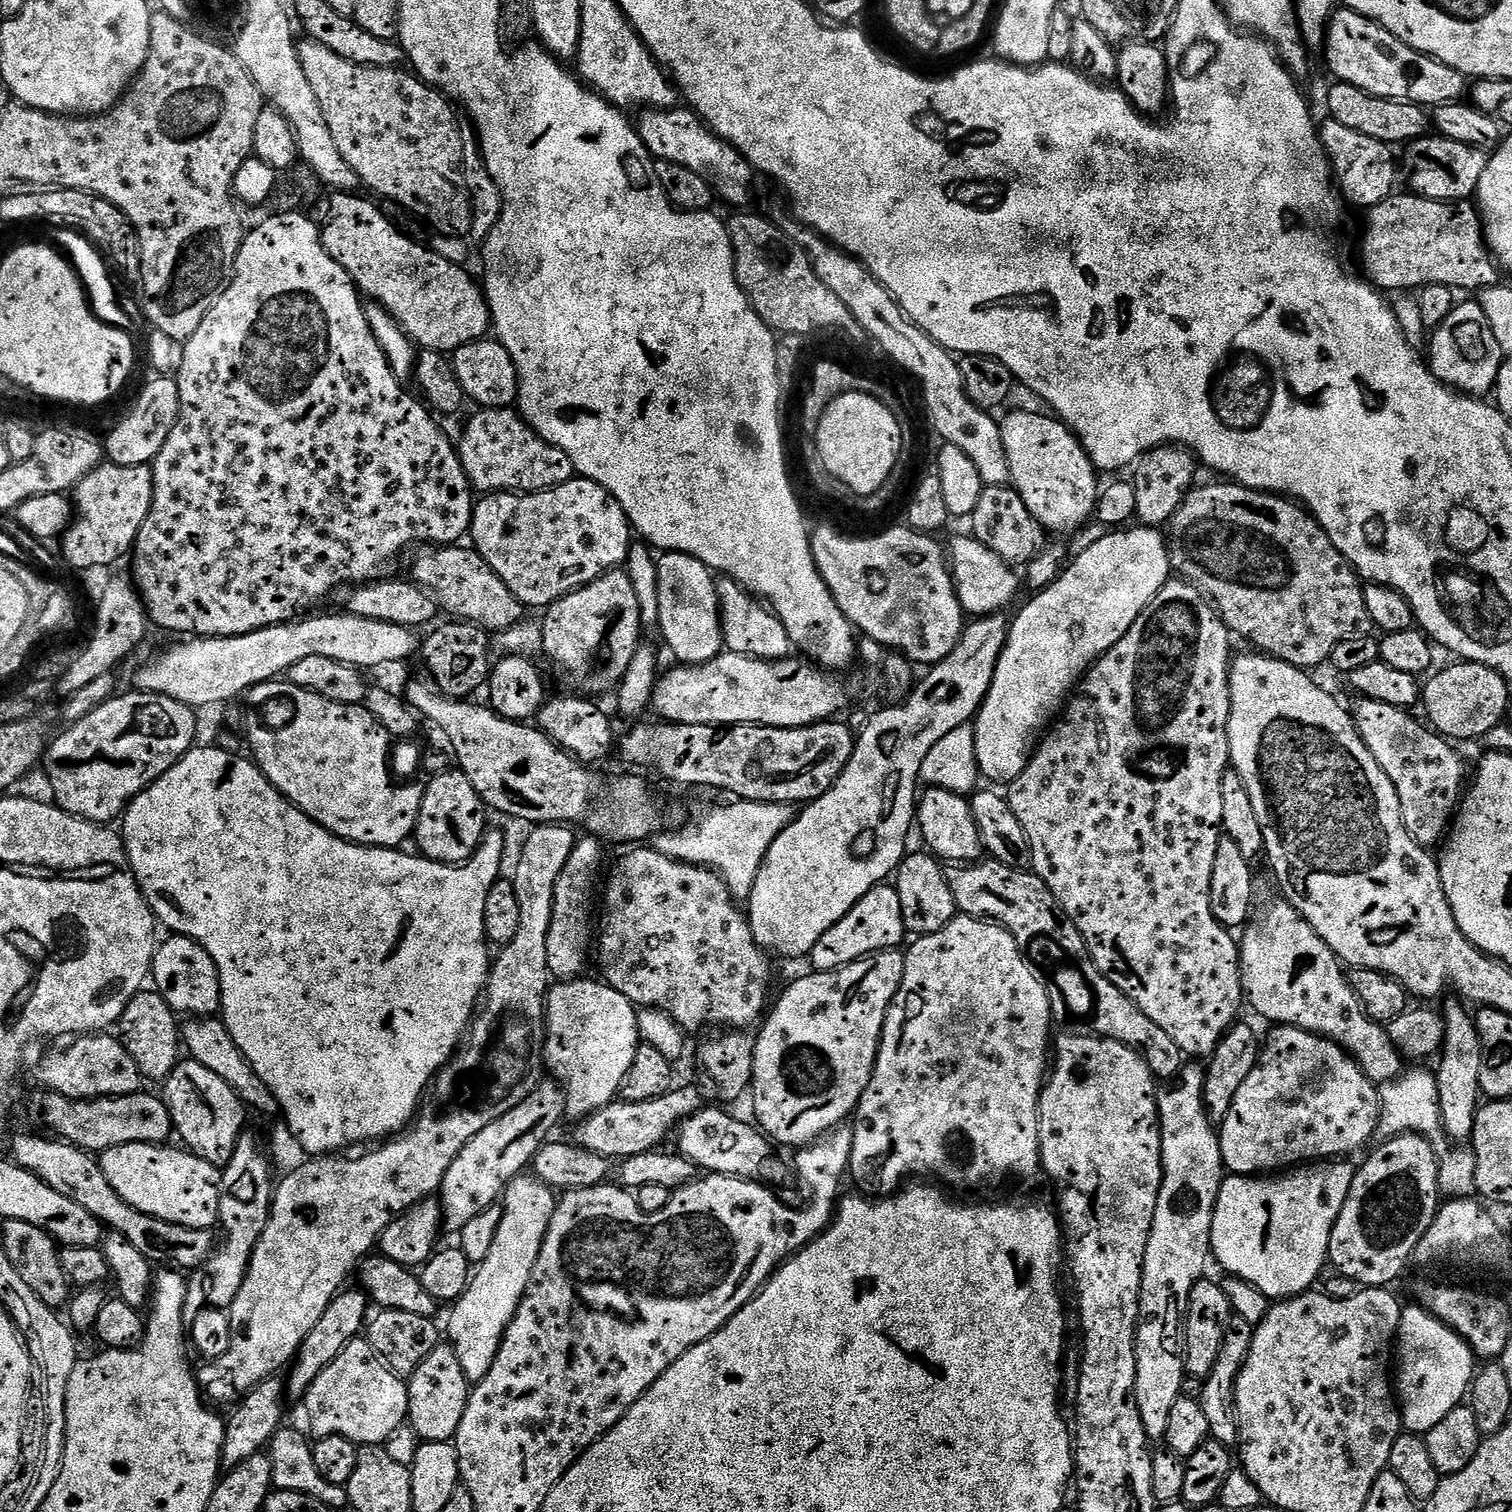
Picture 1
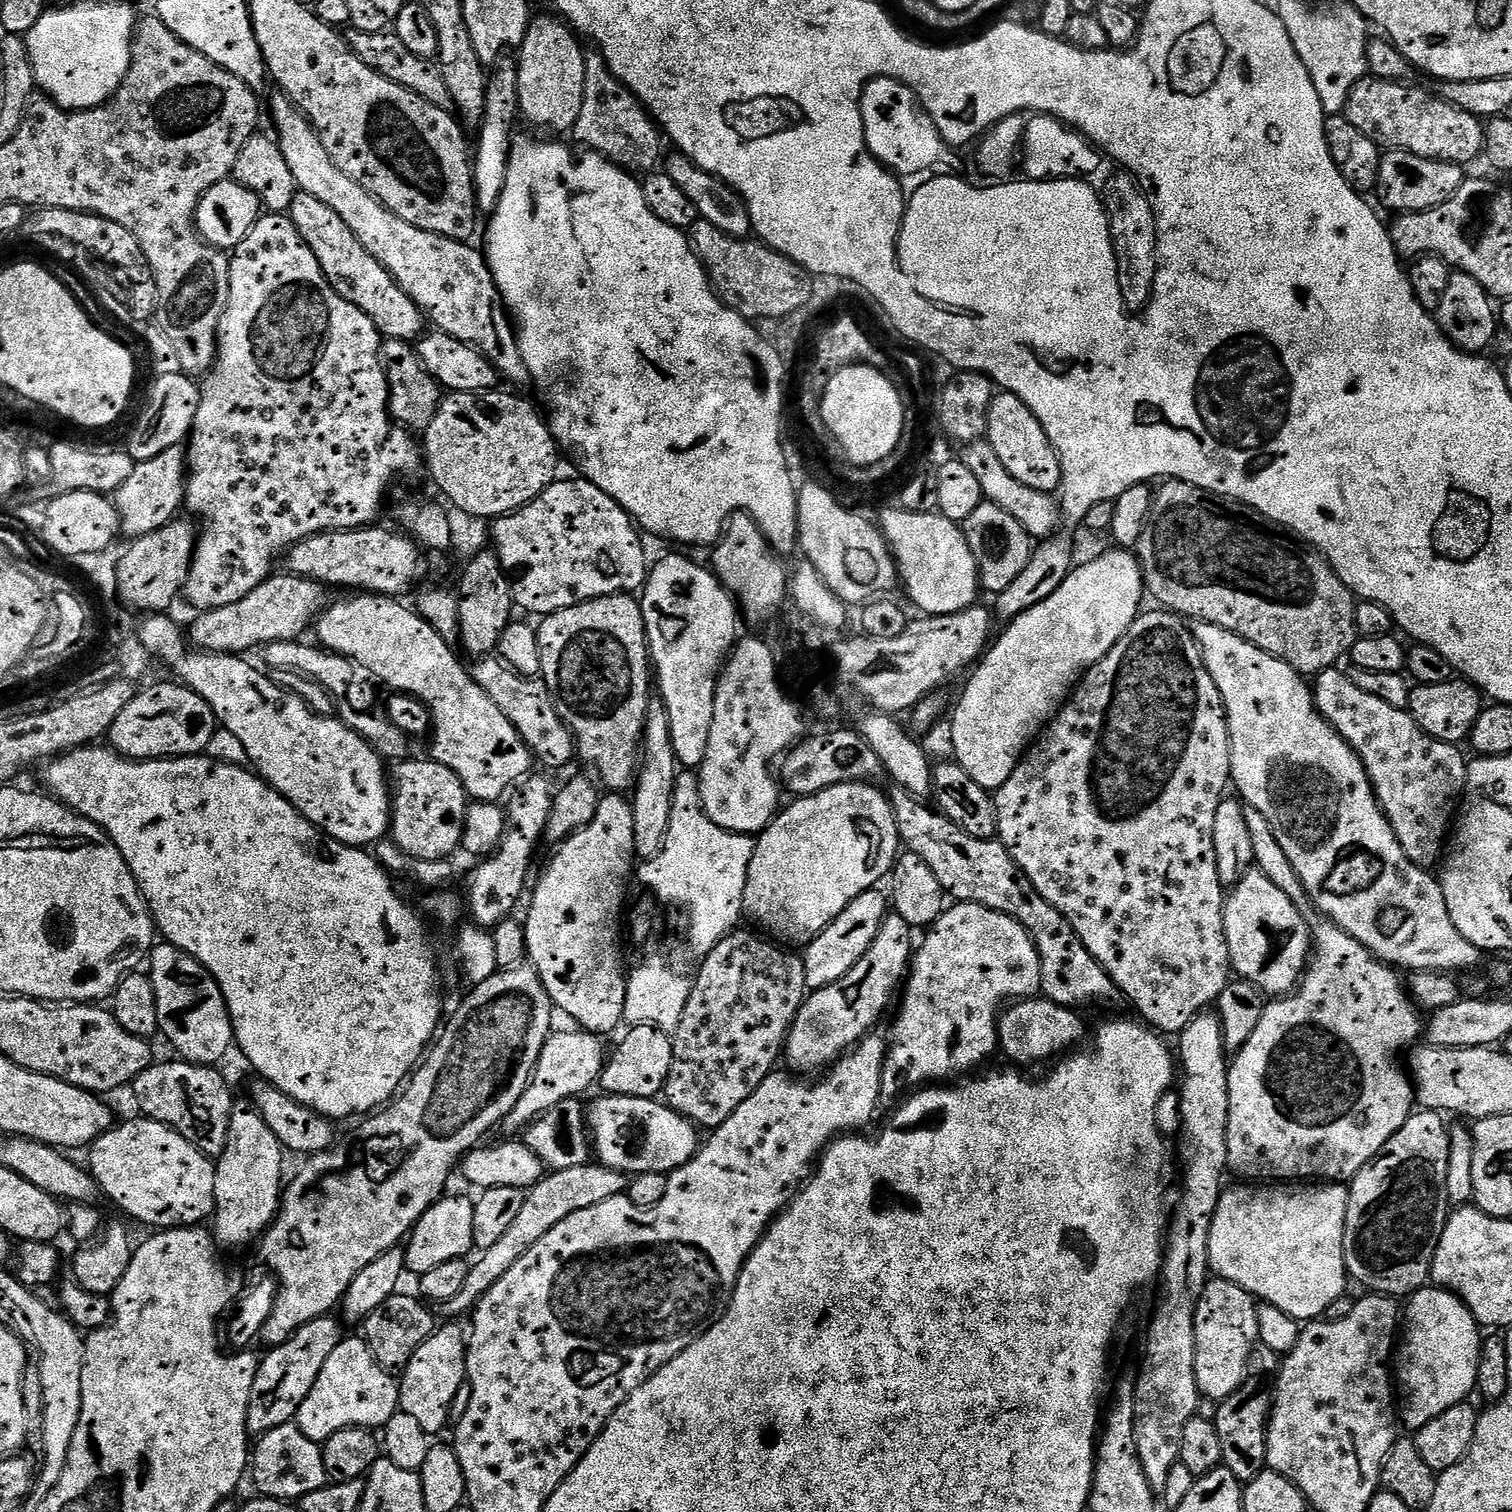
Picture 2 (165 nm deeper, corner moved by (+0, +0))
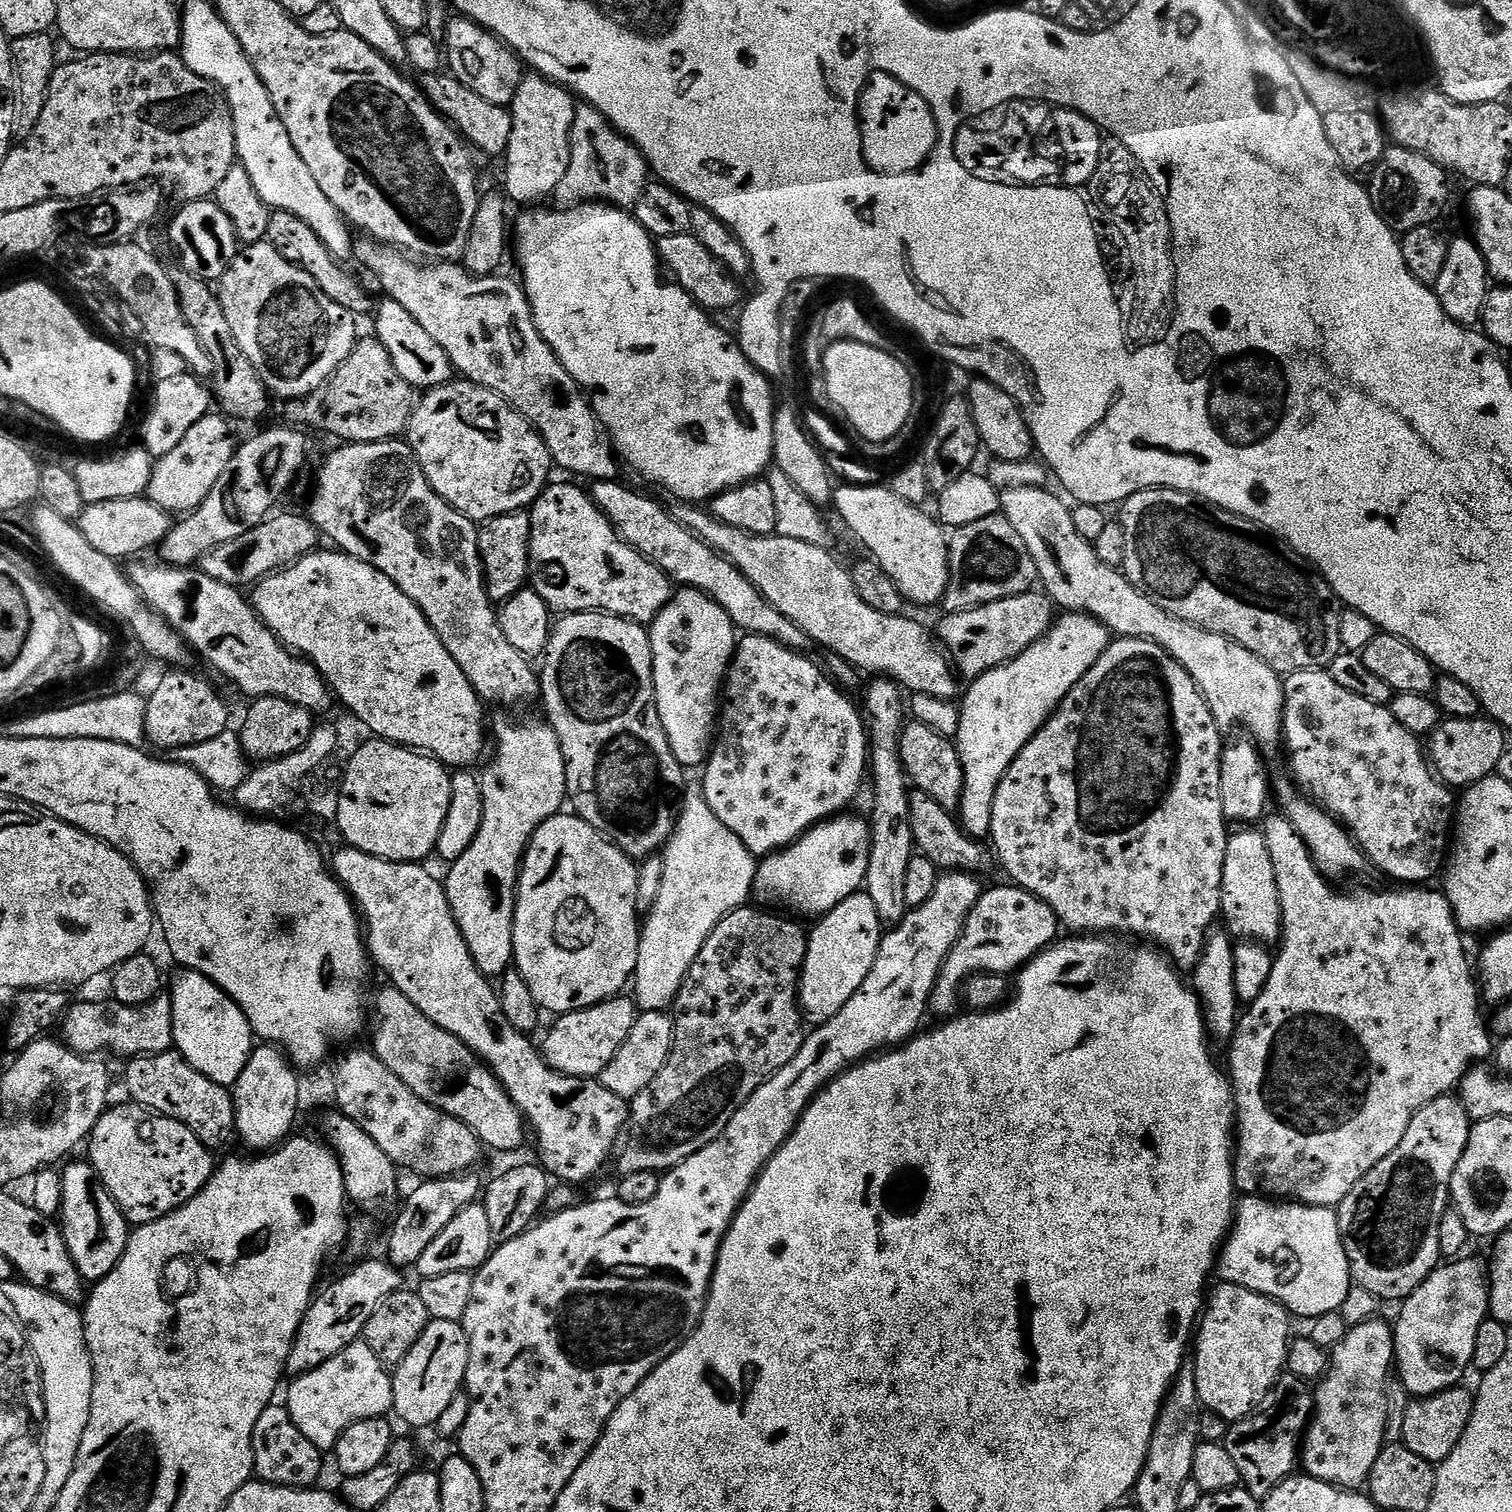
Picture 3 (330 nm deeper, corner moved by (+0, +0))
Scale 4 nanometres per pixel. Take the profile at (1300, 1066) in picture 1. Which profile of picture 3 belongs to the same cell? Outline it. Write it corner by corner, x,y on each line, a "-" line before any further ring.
1282,814
1275,815
1269,815
1263,821
1262,831
1266,838
1266,850
1270,850
1270,859
1274,862
1274,878
1278,882
1278,894
1280,895
1280,911
1282,913
1282,939
1278,944
1280,953
1278,951
1275,953
1272,969
1270,970
1270,978
1266,982
1266,990
1262,990
1260,997
1257,1000
1251,1001
1247,1005
1246,1011
1239,1017
1236,1026
1236,1035
1230,1041
1232,1053
1228,1056
1228,1064
1232,1067
1232,1072
1230,1071
1232,1095
1236,1098
1236,1126
1234,1129
1235,1135
1238,1137
1234,1144
1236,1186
1244,1196
1262,1195
1269,1198
1279,1198
1284,1202
1309,1204
1310,1206
1318,1206
1319,1208
1336,1208
1346,1198
1346,1194
1350,1194
1350,1190
1354,1190
1354,1186
1366,1173
1374,1170
1374,1166
1378,1166
1378,1162
1382,1162
1382,1158
1390,1155
1398,1146
1398,1142
1402,1142
1402,1138
1406,1134
1406,1130
1410,1126
1414,1114
1418,1110
1422,1110
1422,1106
1434,1102
1440,1096
1449,1095
1473,1066
1484,1062
1487,1056
1489,1059
1493,1055
1494,1040
1490,1035
1490,1028
1486,1020
1480,1017
1482,996
1478,991
1478,980
1474,975
1473,965
1472,968
1468,965
1468,952
1464,949
1463,940
1465,937
1462,935
1459,925
1456,924
1455,914
1452,912
1451,904
1444,892
1440,890
1437,890
1437,892
1427,892
1429,889
1424,886
1404,886
1399,889
1401,892
1371,892
1368,888
1356,888
1353,892
1335,892
1328,885
1331,883
1316,869
1316,864
1312,860
1312,855
1306,846
1306,842
1302,842
1302,838
1296,833
1291,822

